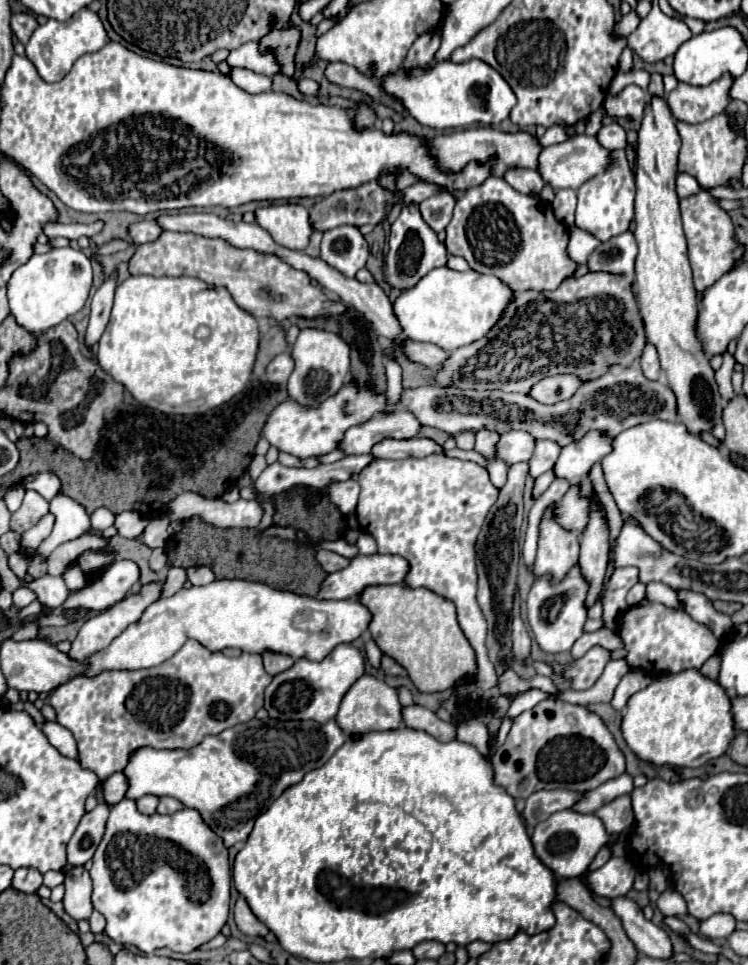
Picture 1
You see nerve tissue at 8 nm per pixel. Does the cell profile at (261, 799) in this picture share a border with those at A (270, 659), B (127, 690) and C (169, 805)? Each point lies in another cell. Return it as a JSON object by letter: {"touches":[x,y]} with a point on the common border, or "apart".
{"A":"apart","B":{"touches":[182,748]},"C":{"touches":[175,798]}}

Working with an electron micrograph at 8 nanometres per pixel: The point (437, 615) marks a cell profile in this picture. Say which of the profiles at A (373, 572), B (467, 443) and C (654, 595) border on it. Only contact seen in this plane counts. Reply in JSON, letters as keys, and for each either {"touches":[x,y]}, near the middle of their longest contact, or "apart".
{"A":{"touches":[379,585]},"B":"apart","C":"apart"}

